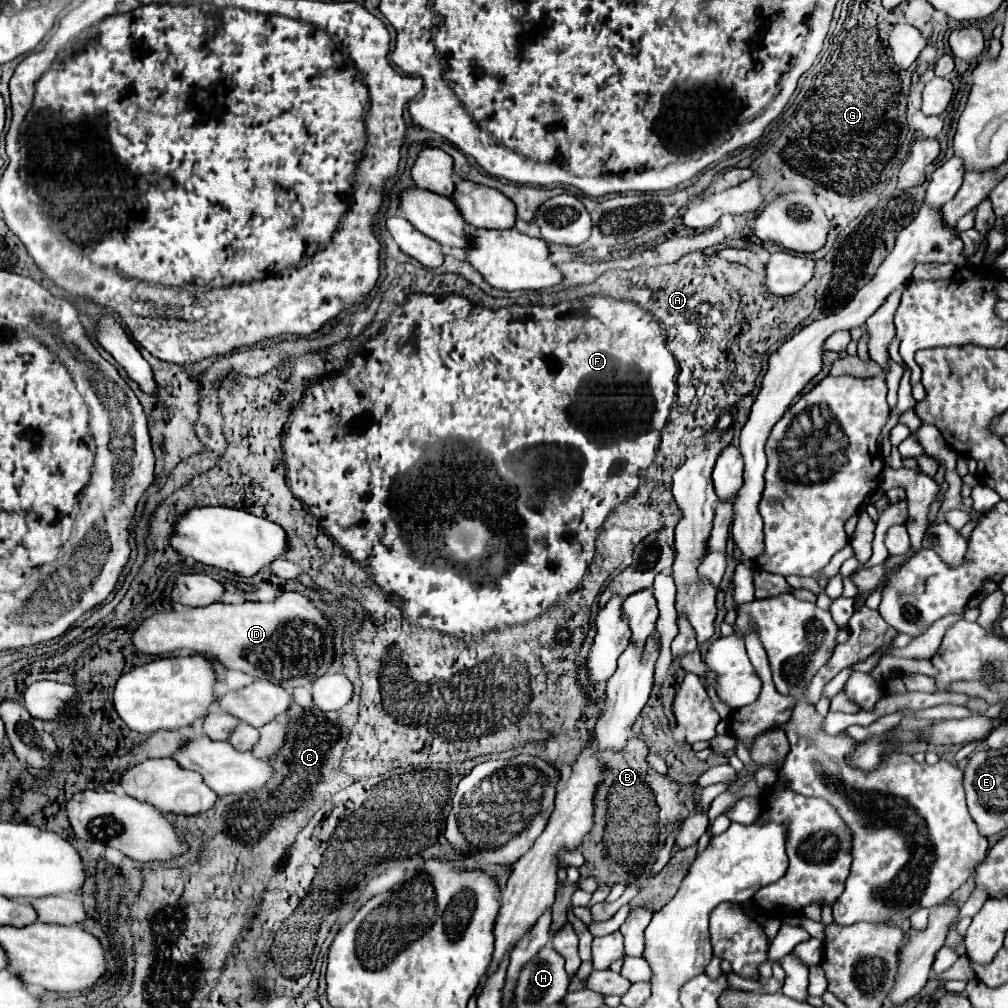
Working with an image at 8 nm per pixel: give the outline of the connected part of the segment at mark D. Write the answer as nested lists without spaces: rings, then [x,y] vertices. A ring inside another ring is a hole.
[[[284,592],[272,602],[216,602],[202,608],[156,612],[136,626],[130,640],[142,654],[156,656],[188,650],[224,668],[276,682],[286,690],[308,686],[314,680],[312,674],[322,676],[334,660],[332,628],[328,620],[298,592]]]

